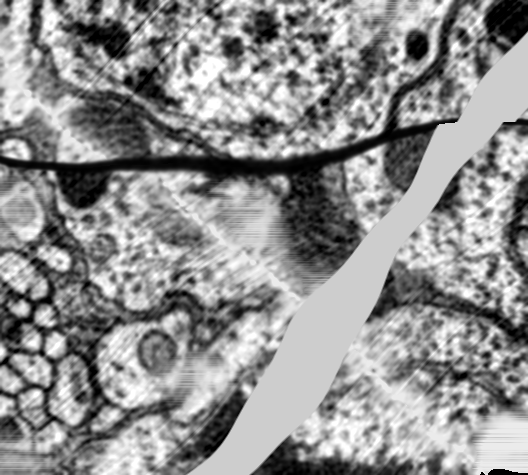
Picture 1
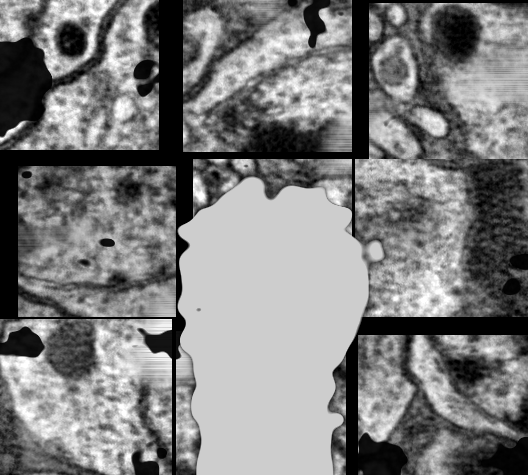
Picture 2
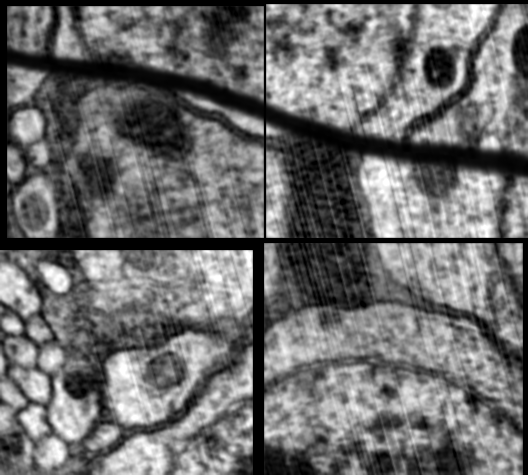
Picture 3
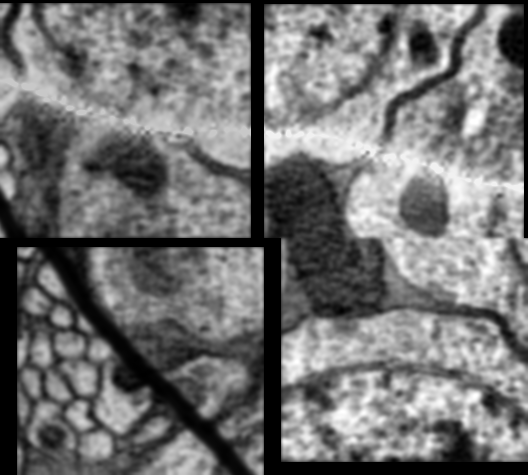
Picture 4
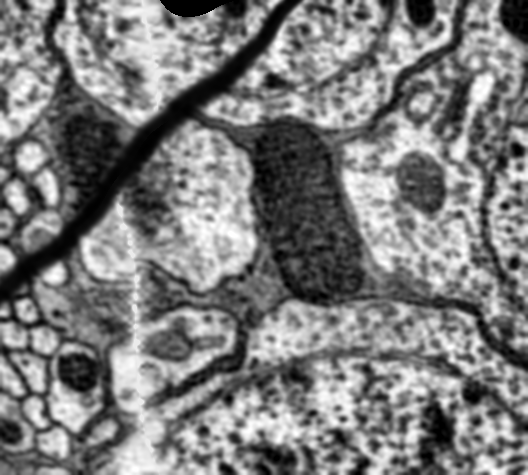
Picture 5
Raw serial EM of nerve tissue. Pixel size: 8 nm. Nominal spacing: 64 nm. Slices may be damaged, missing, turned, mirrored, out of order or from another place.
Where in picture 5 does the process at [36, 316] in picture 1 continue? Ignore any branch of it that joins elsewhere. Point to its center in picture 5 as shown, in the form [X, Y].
[26, 311]

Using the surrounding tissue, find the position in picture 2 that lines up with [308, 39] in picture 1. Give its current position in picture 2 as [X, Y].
[170, 206]

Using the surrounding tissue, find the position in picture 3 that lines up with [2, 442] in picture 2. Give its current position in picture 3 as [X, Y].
[355, 269]

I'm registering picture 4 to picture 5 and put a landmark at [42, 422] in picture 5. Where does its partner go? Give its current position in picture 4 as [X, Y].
[85, 422]

